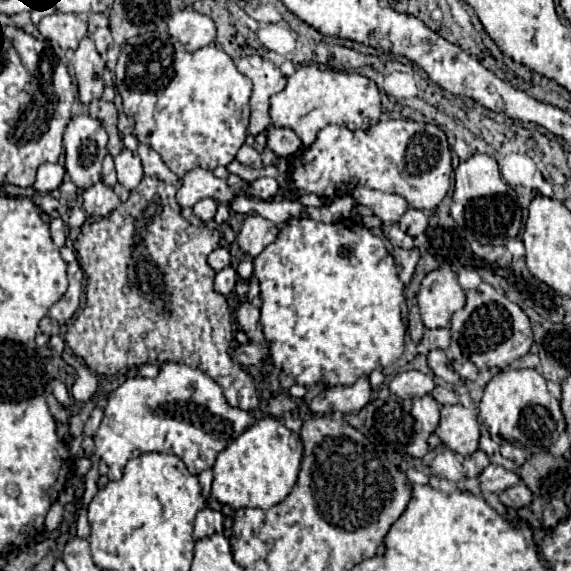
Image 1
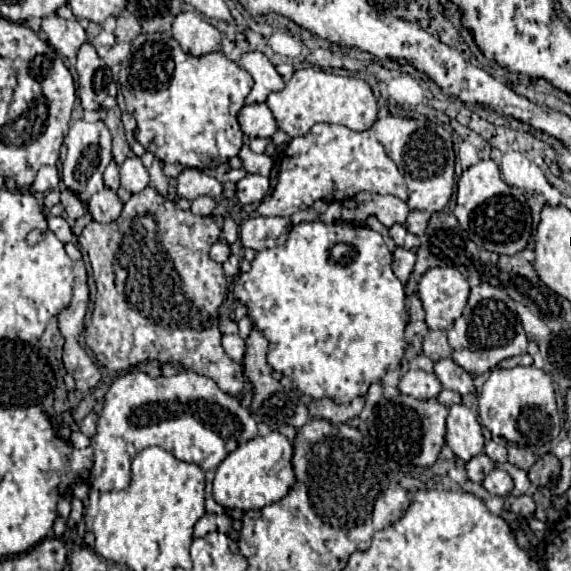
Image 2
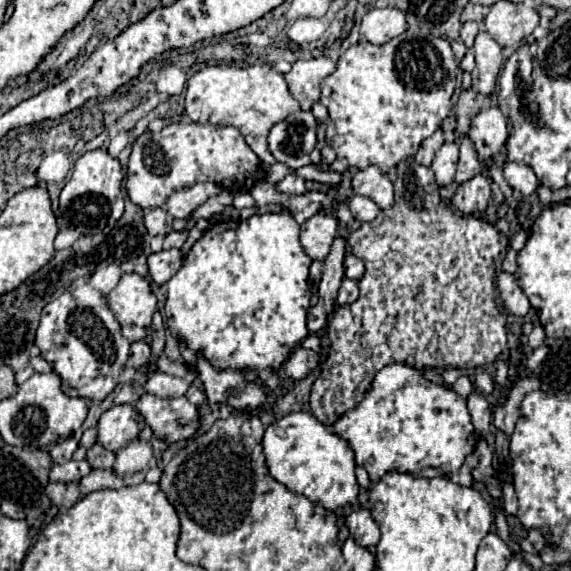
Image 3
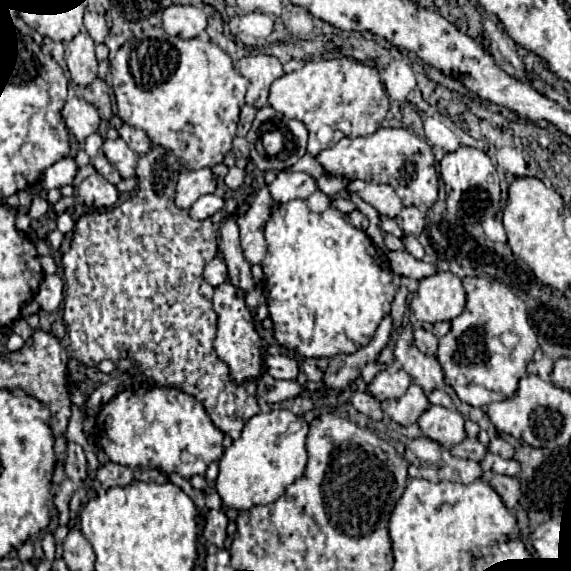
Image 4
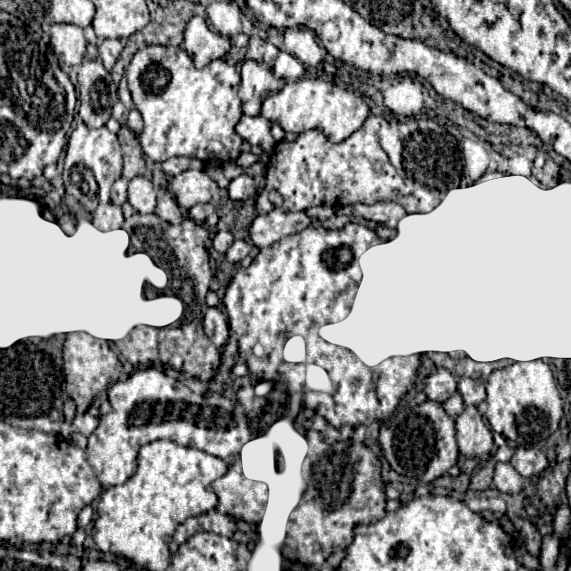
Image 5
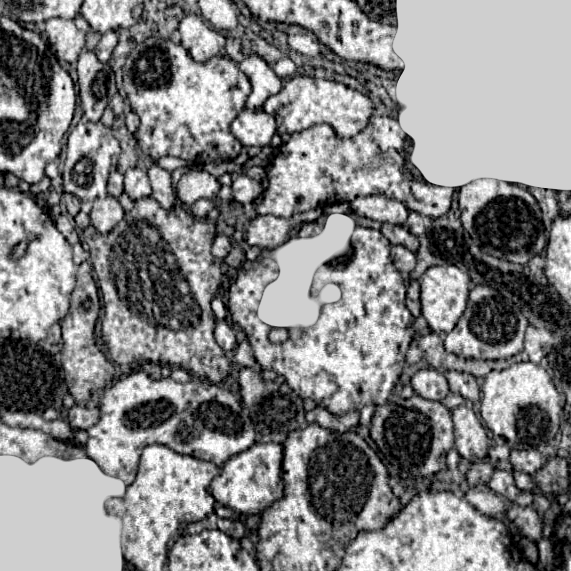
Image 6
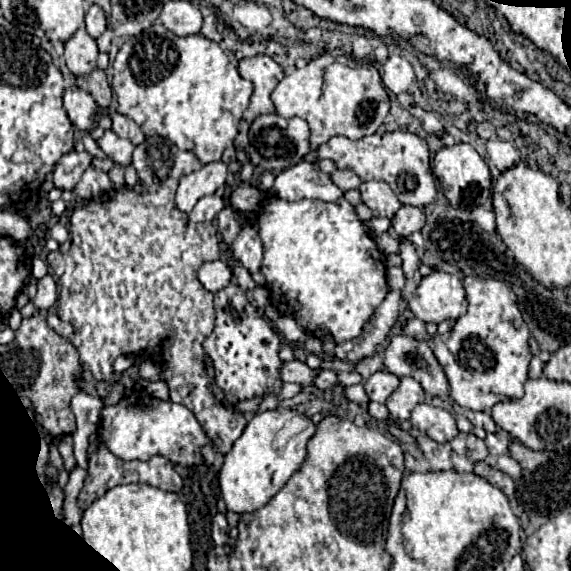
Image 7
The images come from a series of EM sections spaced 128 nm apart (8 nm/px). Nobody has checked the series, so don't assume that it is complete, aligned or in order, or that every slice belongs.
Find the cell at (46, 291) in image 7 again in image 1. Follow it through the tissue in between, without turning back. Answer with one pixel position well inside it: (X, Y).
(66, 310)

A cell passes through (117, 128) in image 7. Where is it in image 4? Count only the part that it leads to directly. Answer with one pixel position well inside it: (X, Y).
(136, 139)

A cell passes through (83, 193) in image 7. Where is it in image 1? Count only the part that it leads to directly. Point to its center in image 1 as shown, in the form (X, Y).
(100, 200)

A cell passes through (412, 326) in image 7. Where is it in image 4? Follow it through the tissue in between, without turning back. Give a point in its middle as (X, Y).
(428, 343)

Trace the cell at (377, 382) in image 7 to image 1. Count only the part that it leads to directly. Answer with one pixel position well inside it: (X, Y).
(410, 384)

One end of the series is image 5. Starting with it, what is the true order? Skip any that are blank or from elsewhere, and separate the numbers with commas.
5, 6, 2, 1, 3, 4, 7

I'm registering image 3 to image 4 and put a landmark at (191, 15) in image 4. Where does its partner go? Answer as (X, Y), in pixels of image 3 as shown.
(379, 15)

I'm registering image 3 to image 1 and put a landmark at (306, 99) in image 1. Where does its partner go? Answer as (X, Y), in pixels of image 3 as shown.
(264, 99)

